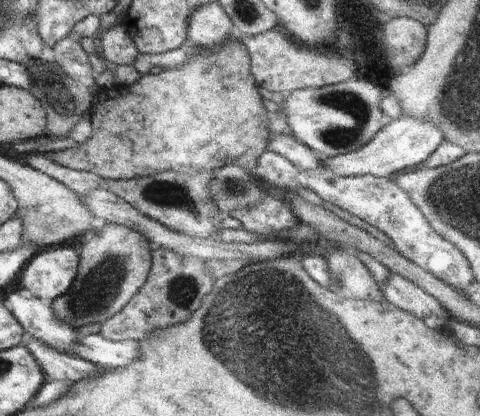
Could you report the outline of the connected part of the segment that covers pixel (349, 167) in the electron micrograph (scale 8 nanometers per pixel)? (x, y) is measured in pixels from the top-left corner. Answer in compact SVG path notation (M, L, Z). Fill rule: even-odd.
M412 117L390 119L365 145L355 151L321 159L321 166L343 177L372 175L388 178L393 172L412 168L427 158L441 145L443 136L432 123Z

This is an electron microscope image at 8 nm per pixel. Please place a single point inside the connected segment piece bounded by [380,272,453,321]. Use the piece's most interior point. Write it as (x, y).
(400, 293)

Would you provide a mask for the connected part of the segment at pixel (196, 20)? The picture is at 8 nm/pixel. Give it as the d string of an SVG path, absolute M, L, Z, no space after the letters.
M216 2L201 6L192 15L188 39L197 47L210 49L228 41L235 32L232 19Z

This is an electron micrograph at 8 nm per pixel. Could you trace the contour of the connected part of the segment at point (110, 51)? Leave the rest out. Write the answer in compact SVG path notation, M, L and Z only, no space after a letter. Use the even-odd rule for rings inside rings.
M117 23L104 29L100 36L102 52L110 62L117 64L117 66L131 65L134 62L139 50L124 23Z

